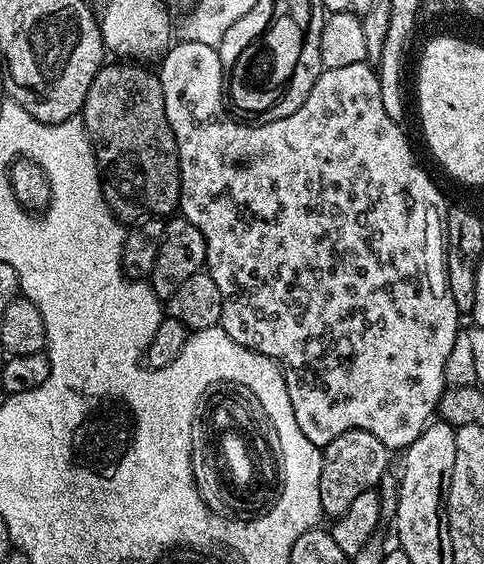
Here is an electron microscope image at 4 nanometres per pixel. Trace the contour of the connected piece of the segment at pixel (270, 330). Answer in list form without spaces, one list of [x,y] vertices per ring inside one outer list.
[[[181,40],[174,43],[159,61],[159,75],[163,86],[167,122],[171,122],[171,130],[175,134],[179,150],[179,212],[187,218],[187,222],[191,222],[191,226],[199,229],[199,234],[203,234],[207,242],[205,268],[209,276],[215,278],[219,294],[225,298],[220,328],[231,334],[235,342],[259,354],[267,354],[267,358],[281,365],[287,382],[287,394],[291,394],[291,410],[295,410],[295,422],[299,422],[299,430],[303,430],[303,434],[307,434],[307,438],[311,438],[311,442],[315,442],[317,448],[324,450],[336,436],[347,430],[367,430],[367,434],[375,434],[375,438],[379,438],[379,442],[383,442],[383,446],[390,450],[409,448],[411,442],[415,442],[415,438],[419,438],[419,434],[423,434],[423,430],[434,419],[437,403],[441,401],[441,395],[447,387],[447,357],[451,355],[451,346],[455,346],[455,338],[459,331],[459,313],[455,306],[455,298],[451,298],[451,290],[447,286],[447,203],[445,204],[444,198],[441,197],[436,182],[417,165],[417,160],[413,157],[413,148],[401,129],[402,125],[391,119],[387,110],[383,110],[381,77],[375,71],[374,65],[366,62],[355,66],[339,66],[339,70],[324,69],[315,86],[311,86],[307,102],[303,102],[303,106],[299,106],[295,114],[287,114],[287,118],[279,118],[266,124],[240,124],[225,113],[225,71],[221,68],[217,49],[203,46],[203,42]]]

